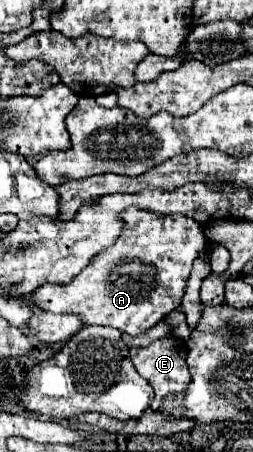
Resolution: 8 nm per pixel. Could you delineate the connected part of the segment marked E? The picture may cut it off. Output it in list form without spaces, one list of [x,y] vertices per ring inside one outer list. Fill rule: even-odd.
[[[165,336],[165,338],[159,338],[155,340],[153,344],[145,346],[145,348],[131,348],[129,350],[129,356],[133,360],[133,366],[137,368],[137,372],[149,380],[153,392],[155,392],[155,398],[153,398],[153,404],[151,408],[157,410],[163,402],[163,398],[169,394],[169,392],[183,392],[187,386],[189,386],[189,368],[187,368],[187,346],[181,338],[175,338],[175,336]]]

